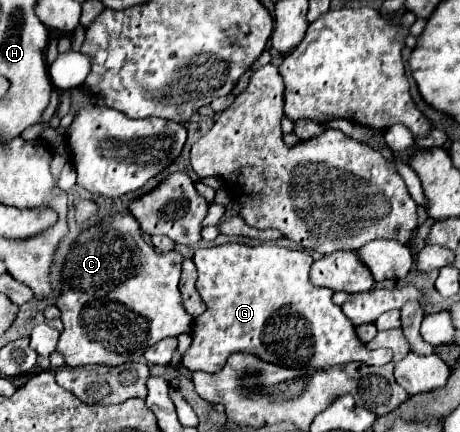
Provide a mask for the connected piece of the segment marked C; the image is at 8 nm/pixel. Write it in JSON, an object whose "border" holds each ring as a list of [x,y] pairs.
{"border":[[[110,212],[98,224],[82,232],[72,244],[62,268],[62,294],[56,300],[62,312],[64,332],[58,340],[58,352],[64,354],[66,364],[108,364],[120,366],[126,362],[138,362],[144,350],[162,338],[180,336],[192,328],[192,316],[180,304],[178,278],[182,270],[182,256],[178,252],[162,254],[144,242],[140,226],[132,214]]]}

